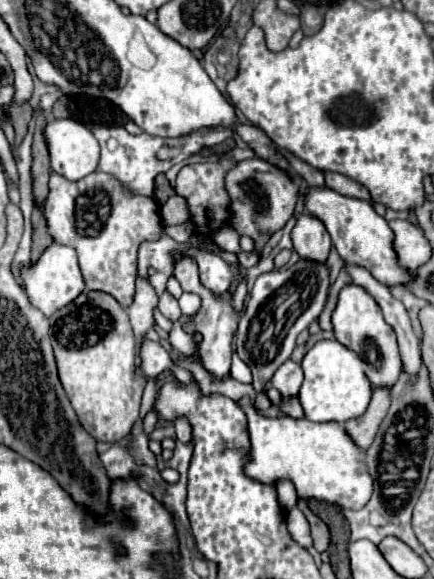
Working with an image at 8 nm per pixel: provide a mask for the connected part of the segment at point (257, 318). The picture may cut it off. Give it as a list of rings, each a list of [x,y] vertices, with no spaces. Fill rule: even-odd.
[[[298,260],[294,266],[284,268],[284,270],[272,270],[266,274],[260,274],[252,292],[250,292],[250,302],[242,314],[242,320],[236,330],[236,352],[238,356],[250,366],[252,376],[254,376],[254,390],[256,390],[256,400],[254,406],[256,410],[266,410],[272,406],[272,402],[266,396],[266,382],[274,376],[280,364],[284,364],[296,344],[296,336],[314,322],[324,304],[326,304],[326,294],[330,286],[330,270],[322,262],[314,260]],[[296,296],[296,304],[290,306],[294,314],[290,316],[290,310],[284,310],[284,302],[288,298]]]

